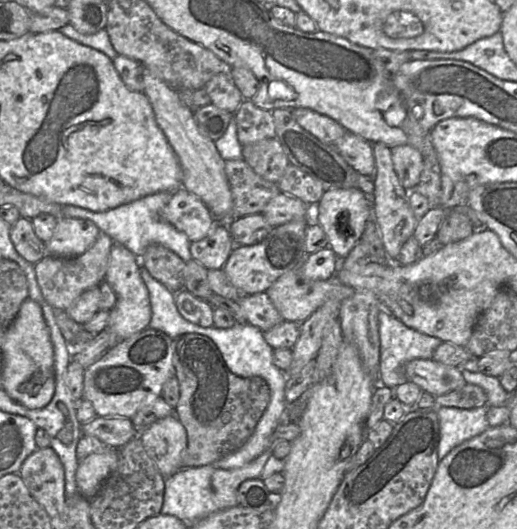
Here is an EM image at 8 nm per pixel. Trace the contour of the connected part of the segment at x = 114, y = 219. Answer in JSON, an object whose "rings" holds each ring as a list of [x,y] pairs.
{"rings":[[[169,191],[157,192],[103,212],[73,205],[63,205],[62,217],[91,220],[115,242],[119,242],[131,250],[139,258],[139,261],[149,245],[160,244],[175,252],[183,261],[188,262],[192,259],[191,241],[184,232],[176,229],[161,216],[162,209],[167,205],[172,195],[173,192]]]}

